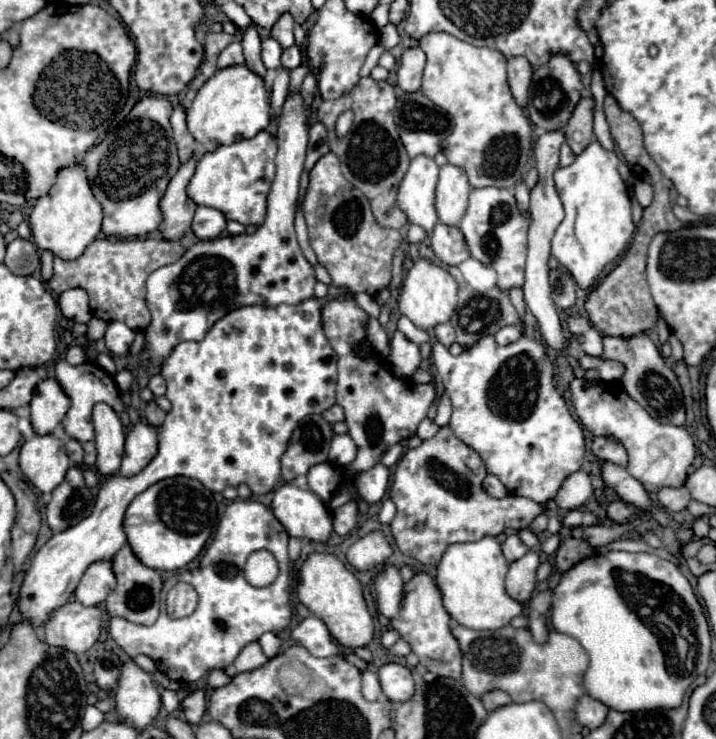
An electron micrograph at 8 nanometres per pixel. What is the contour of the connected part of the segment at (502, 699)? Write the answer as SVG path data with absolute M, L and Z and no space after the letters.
M493 690L493 692L487 692L481 700L483 700L485 710L487 710L487 712L493 712L493 710L509 704L509 702L511 702L511 696L505 694L505 692L501 692L501 690Z

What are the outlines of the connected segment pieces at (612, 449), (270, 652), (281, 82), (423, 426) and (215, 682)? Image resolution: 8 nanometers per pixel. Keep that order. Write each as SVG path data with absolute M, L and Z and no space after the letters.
M599 436L593 440L593 454L601 460L615 462L619 466L627 466L627 452L623 444L615 436Z
M267 632L263 634L263 638L259 640L259 644L261 644L261 648L263 648L263 652L268 658L272 658L278 654L278 651L282 645L281 638L273 634L272 632Z
M279 70L273 86L271 86L271 108L273 108L273 116L281 116L281 104L285 104L285 96L287 96L287 86L289 86L289 72L287 70Z
M425 418L425 420L419 424L419 428L417 428L417 436L419 436L421 440L427 440L427 438L433 438L433 436L437 434L437 430L439 430L439 426L437 426L433 420Z
M211 670L209 676L207 676L207 684L209 684L211 688L221 688L221 686L225 686L229 680L231 680L231 678L229 678L223 670Z

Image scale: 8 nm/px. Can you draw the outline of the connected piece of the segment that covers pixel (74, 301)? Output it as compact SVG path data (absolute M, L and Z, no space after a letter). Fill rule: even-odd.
M81 288L65 290L59 296L59 308L61 308L61 314L69 320L75 320L75 322L81 322L81 324L87 324L91 320L89 298L87 298L87 292L81 290Z

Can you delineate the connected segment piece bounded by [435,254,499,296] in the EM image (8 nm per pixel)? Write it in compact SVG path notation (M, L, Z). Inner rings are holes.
M469 254L467 260L463 260L463 262L457 264L457 266L445 266L445 264L441 264L441 262L437 260L437 256L435 256L435 264L441 266L441 268L445 268L445 270L447 270L447 268L457 268L457 270L461 272L463 282L465 282L467 286L471 286L477 294L487 296L491 290L499 288L499 286L497 286L497 272L495 272L493 268L481 264L479 260L475 260L471 254Z

